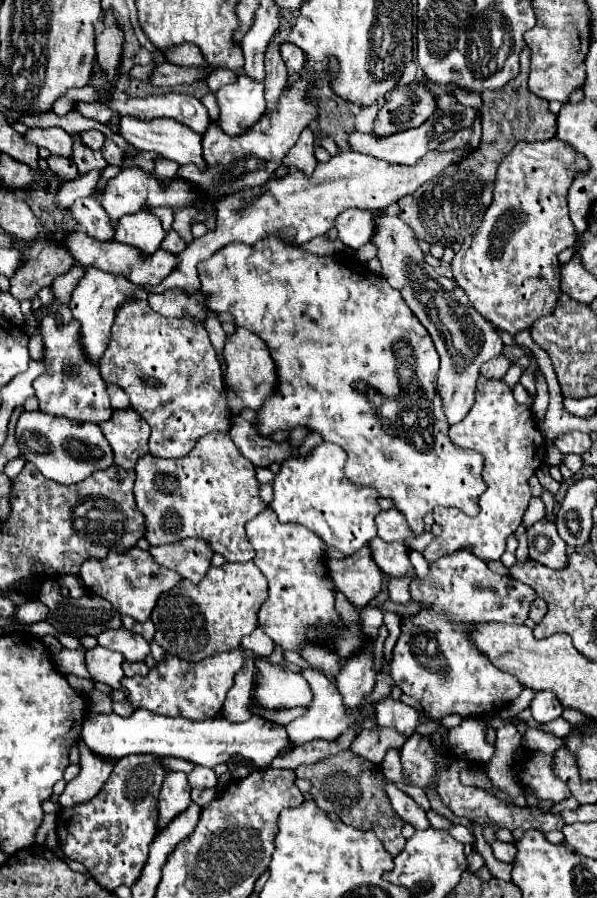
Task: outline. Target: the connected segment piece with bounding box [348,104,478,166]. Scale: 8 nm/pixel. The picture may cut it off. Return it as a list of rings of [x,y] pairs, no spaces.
[[[454,104],[450,106],[450,110],[446,112],[438,112],[432,118],[428,118],[428,122],[424,122],[418,128],[406,130],[406,132],[398,132],[398,134],[390,134],[390,136],[376,136],[372,132],[350,132],[348,142],[350,148],[358,154],[370,156],[370,158],[378,158],[378,160],[386,160],[388,164],[402,164],[402,166],[412,166],[416,160],[420,160],[426,152],[436,150],[436,144],[446,142],[448,138],[452,138],[452,134],[456,134],[456,130],[468,126],[468,122],[472,122],[472,114],[478,114],[476,108],[470,106],[462,106],[462,104]]]

